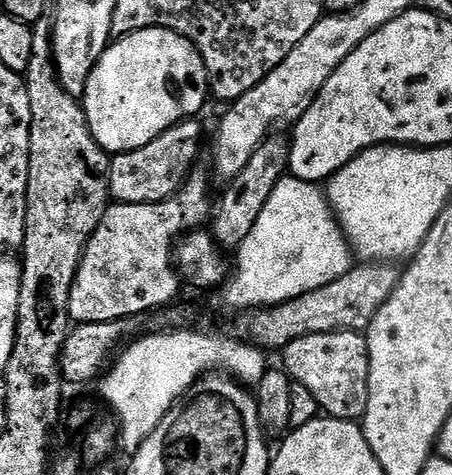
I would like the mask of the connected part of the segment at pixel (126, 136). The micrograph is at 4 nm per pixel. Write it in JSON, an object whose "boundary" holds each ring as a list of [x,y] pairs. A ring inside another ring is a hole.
{"boundary":[[[139,28],[129,36],[114,39],[101,55],[85,87],[83,107],[91,134],[99,146],[110,154],[116,154],[147,146],[147,142],[163,134],[172,124],[196,117],[197,111],[205,104],[205,96],[209,95],[209,75],[199,50],[192,42],[170,28]]]}

